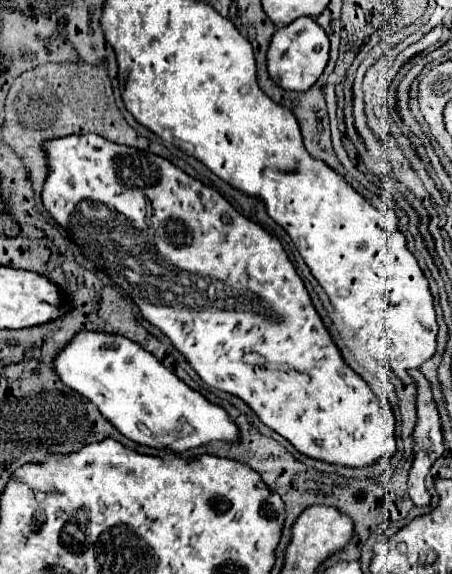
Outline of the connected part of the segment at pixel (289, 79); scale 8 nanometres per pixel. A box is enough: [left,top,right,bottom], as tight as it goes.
[268,16,330,92]

